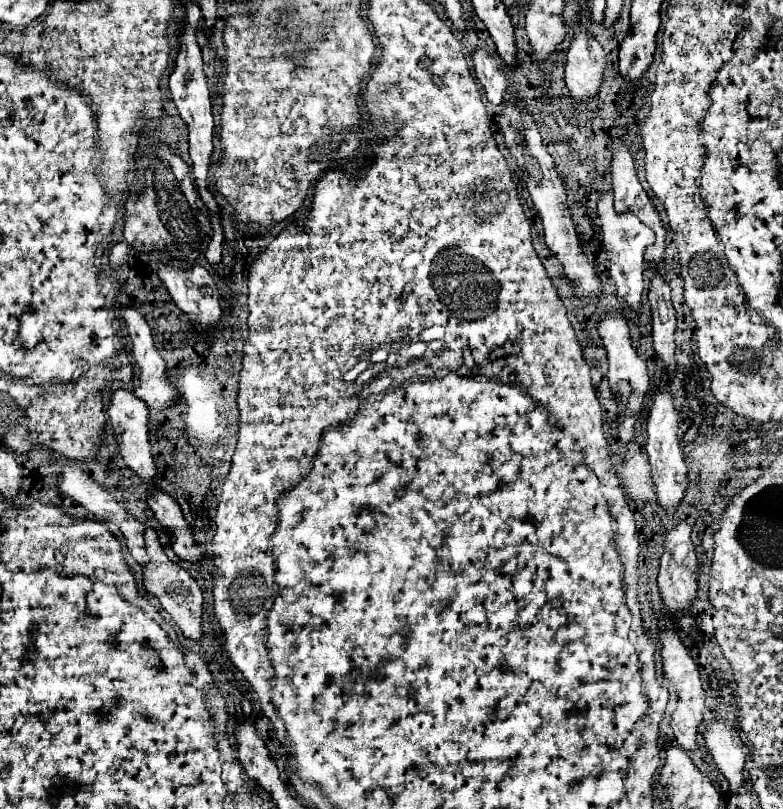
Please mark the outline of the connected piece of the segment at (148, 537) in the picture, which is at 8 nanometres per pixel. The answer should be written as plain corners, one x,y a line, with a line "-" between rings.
153,528
145,530
145,550
149,556
149,562
143,566
143,586
149,594
157,596
161,602
161,608
173,618
173,622
181,628
185,638
199,640
203,636
201,632
201,606
203,606
203,596
199,584
189,576
187,570
183,570
177,562
171,562
167,554
163,552
157,532

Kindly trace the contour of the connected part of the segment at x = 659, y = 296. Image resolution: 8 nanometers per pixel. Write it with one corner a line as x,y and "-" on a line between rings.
659,272
651,278
649,304
653,314
653,348
663,360
669,376
675,372
675,308
671,304
671,290

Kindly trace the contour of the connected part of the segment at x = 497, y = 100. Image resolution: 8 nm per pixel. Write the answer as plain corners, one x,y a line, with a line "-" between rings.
477,48
473,52
473,62
475,62
475,76
483,84
487,100
495,106
501,104
507,92
507,74
497,64
497,60
491,58
489,52
485,50

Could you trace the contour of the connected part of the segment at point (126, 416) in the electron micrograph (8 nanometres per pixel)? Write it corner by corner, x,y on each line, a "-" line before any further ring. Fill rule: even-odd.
113,390
109,394
109,410
107,410
109,418
111,418
111,426
113,426
113,434
115,440
121,448
123,460
125,464
135,470
143,480
153,480
157,474
157,468
153,464
153,456
151,456
151,444
149,444
149,428
147,428
147,418
149,418
149,406
139,400
137,396
133,396
129,390

